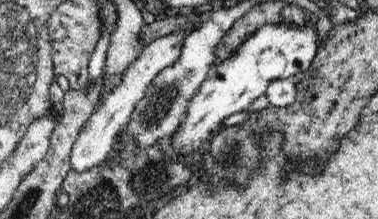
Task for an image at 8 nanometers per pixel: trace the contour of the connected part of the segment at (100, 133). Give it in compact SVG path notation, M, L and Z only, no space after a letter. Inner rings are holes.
M190 27L187 29L178 29L144 46L139 54L140 58L132 63L132 66L124 72L122 82L104 96L102 104L95 108L89 120L85 123L84 129L78 136L74 146L72 146L70 168L76 172L82 172L83 170L88 170L93 166L102 164L107 159L118 135L129 124L131 120L130 116L132 116L132 112L136 109L137 103L142 98L145 98L145 91L160 75L160 72L167 67L173 66L180 59L182 42L184 42L184 38L192 31Z

